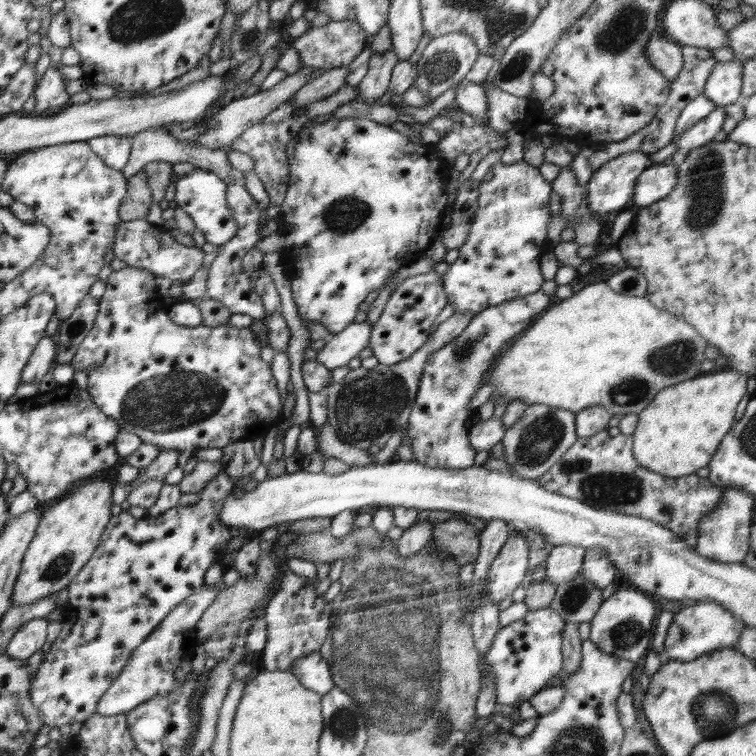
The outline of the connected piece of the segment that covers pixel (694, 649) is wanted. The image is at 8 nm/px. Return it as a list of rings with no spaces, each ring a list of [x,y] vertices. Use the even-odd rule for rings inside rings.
[[[697,601],[674,614],[665,637],[664,656],[668,660],[689,662],[712,651],[735,648],[744,627],[739,617],[716,601]]]

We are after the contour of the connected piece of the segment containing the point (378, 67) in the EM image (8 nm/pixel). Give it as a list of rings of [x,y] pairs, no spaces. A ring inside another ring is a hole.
[[[393,49],[384,53],[374,53],[369,64],[369,71],[356,87],[359,99],[364,103],[374,103],[384,96],[390,84],[390,75],[398,63]]]

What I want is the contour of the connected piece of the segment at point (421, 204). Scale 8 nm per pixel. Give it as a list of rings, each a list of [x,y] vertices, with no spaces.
[[[360,117],[360,118],[327,118],[319,122],[310,123],[300,131],[299,139],[294,143],[294,156],[290,159],[290,172],[292,178],[289,182],[289,192],[287,200],[280,207],[280,212],[276,219],[280,222],[280,234],[286,239],[286,246],[282,248],[280,254],[284,258],[286,270],[290,277],[290,291],[296,307],[298,307],[298,317],[305,325],[308,323],[320,323],[332,335],[344,331],[348,324],[354,320],[358,306],[364,302],[364,298],[373,290],[380,288],[387,278],[392,277],[396,271],[404,267],[409,267],[418,262],[425,254],[426,249],[434,241],[440,240],[443,234],[442,221],[446,216],[446,209],[450,209],[450,196],[448,184],[450,184],[451,164],[447,159],[438,156],[438,148],[431,144],[415,144],[410,140],[410,136],[394,130],[390,125],[383,125],[379,122]]]

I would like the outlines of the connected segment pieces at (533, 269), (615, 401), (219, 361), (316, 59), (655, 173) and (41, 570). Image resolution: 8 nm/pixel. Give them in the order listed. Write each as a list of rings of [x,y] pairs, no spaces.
[[[496,161],[486,176],[478,185],[478,197],[476,215],[470,225],[470,231],[466,240],[459,248],[459,256],[455,262],[450,263],[446,273],[441,275],[444,281],[445,294],[449,298],[454,312],[478,312],[486,308],[508,303],[511,299],[533,295],[542,288],[545,280],[540,271],[540,256],[552,248],[552,242],[548,240],[548,224],[550,224],[550,181],[530,166],[526,161],[518,161],[513,164],[504,164]]]
[[[606,281],[589,284],[568,299],[557,300],[550,310],[538,316],[533,326],[524,331],[506,353],[498,359],[498,365],[490,371],[488,384],[494,384],[490,400],[498,398],[508,404],[519,401],[526,405],[544,404],[569,412],[584,411],[602,406],[612,415],[639,414],[650,400],[666,386],[674,386],[690,380],[698,374],[698,366],[704,362],[706,340],[682,317],[660,312],[647,297],[624,296],[614,292]]]
[[[108,260],[106,268],[102,268],[101,280],[106,283],[106,290],[102,298],[99,299],[100,304],[98,304],[98,314],[96,314],[94,326],[80,343],[70,363],[72,363],[74,370],[82,369],[88,373],[87,392],[90,397],[93,397],[93,404],[97,405],[101,412],[108,415],[109,418],[116,420],[121,429],[138,436],[142,443],[155,445],[160,451],[178,450],[177,466],[183,470],[188,460],[192,458],[193,451],[196,448],[224,448],[234,442],[253,442],[254,438],[264,437],[264,434],[278,422],[278,418],[282,414],[280,390],[278,390],[276,380],[274,380],[272,372],[270,372],[270,364],[260,358],[260,346],[258,346],[258,341],[250,327],[238,328],[230,325],[230,323],[216,327],[208,327],[208,325],[204,324],[195,327],[185,327],[172,322],[164,310],[154,310],[154,306],[152,306],[154,302],[152,300],[158,298],[156,284],[154,284],[154,274],[148,270],[142,270],[142,268],[126,267],[112,272],[110,260]]]
[[[353,20],[330,21],[324,26],[311,27],[300,38],[293,41],[293,48],[300,57],[302,67],[312,69],[338,69],[348,67],[365,49],[368,33]]]
[[[654,164],[638,176],[637,188],[630,207],[647,207],[666,198],[678,182],[678,167],[668,164]]]
[[[112,474],[99,477],[94,482],[62,496],[47,508],[38,535],[26,553],[22,574],[16,583],[14,591],[14,606],[28,606],[42,598],[54,596],[78,572],[98,547],[101,535],[110,520],[110,506],[112,506],[112,489],[114,480]]]

